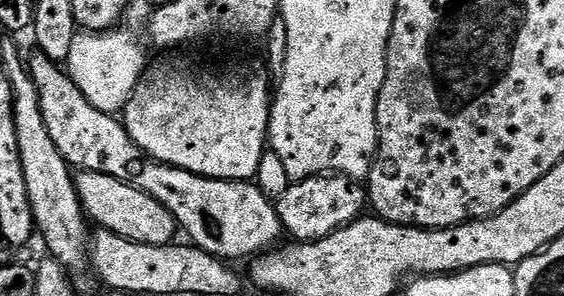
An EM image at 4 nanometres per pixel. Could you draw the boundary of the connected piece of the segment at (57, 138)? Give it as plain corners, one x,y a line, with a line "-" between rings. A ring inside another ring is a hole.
39,51
33,53
34,57
29,57
28,67
30,70
30,77
32,82
36,82
36,94
40,94
40,114
44,114
44,126
48,126
48,134
52,134
52,142
56,142
56,150
60,150
60,154
65,158
66,163
70,165
71,169
81,170
83,172
95,172
96,174
108,174
112,178
116,178
120,182
124,182
128,186
136,186
136,190
144,190
144,194
148,194
152,198
156,198
156,202
160,202
171,212
177,222
179,229
183,233
187,232
189,243
202,248
205,252
211,252
212,255
218,257
220,260
227,262
235,262
234,260
246,260
262,255
263,252
273,249
275,245
283,239
284,233
282,230
282,223
278,217
277,207
266,197
262,191
258,189
257,183
243,182
240,180
213,180
207,176
197,176
183,168
173,168
171,164
160,164
157,160
147,158
144,153
138,149
136,142
132,142
132,138
128,134
125,124
117,115
109,112
101,112
96,110
96,106
92,106
92,102
88,102
88,98
84,98
84,94
80,94
80,90
76,86
76,82
72,82
70,73
66,71
65,67
59,61
48,58
45,54

